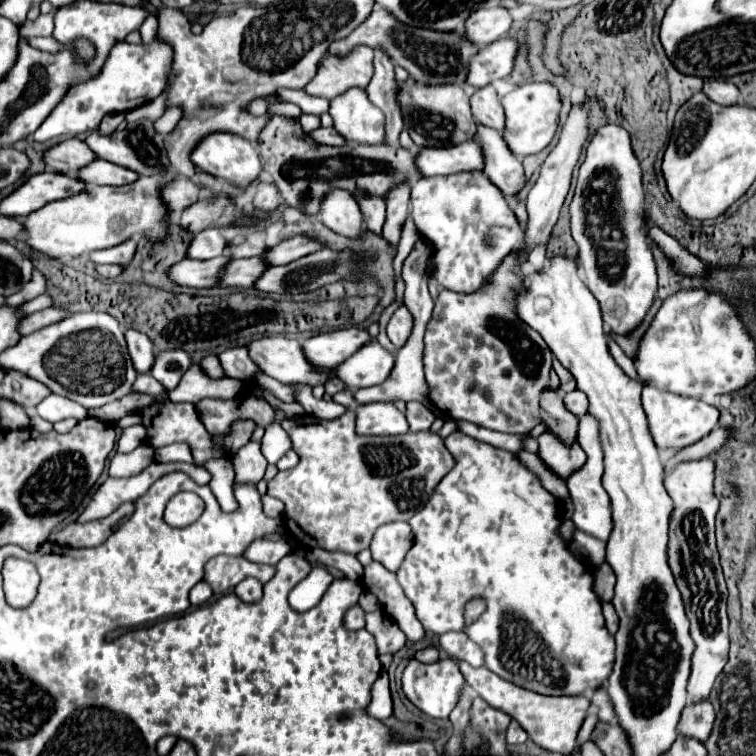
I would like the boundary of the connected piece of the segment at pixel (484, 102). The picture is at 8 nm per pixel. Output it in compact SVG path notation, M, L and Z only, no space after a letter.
M492 84L476 90L474 96L470 96L470 106L472 106L472 114L474 114L476 122L502 132L504 110L502 110L502 104L500 104L498 94Z

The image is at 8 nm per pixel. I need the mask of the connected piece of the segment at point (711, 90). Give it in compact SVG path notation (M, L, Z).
M706 80L704 84L704 92L710 100L714 100L716 104L722 104L722 106L730 106L730 104L736 104L738 102L738 88L730 82L724 82L724 80Z

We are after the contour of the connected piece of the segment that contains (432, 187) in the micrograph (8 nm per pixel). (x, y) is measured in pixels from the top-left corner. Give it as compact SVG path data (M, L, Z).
M470 172L470 176L420 178L412 186L410 206L416 228L432 242L432 268L440 288L474 292L512 250L520 250L520 262L526 262L524 232L510 210L506 196L484 172Z

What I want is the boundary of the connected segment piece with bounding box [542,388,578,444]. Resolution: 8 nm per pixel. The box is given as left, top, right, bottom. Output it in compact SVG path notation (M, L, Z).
M548 390L544 392L544 408L542 408L542 422L548 424L548 430L558 434L566 444L572 444L576 440L576 432L578 432L578 418L574 414L570 414L564 404L562 398Z

